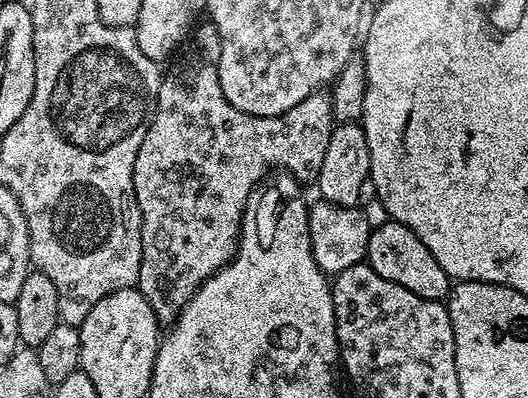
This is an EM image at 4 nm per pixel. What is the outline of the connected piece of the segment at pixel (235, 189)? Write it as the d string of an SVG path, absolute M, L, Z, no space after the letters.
M211 20L201 21L193 29L190 41L183 47L179 57L167 67L169 70L163 71L160 79L160 91L156 97L156 114L146 132L146 140L142 140L142 148L138 148L138 152L134 156L134 196L138 200L138 208L142 212L142 264L136 277L136 286L140 295L150 304L157 323L160 324L175 322L176 317L180 315L180 309L200 291L200 285L211 274L218 273L222 267L231 262L232 257L236 254L236 243L240 236L240 222L244 219L244 206L248 202L248 197L252 195L253 189L259 187L269 177L268 170L287 172L301 184L315 183L317 176L320 175L322 160L326 160L326 147L330 145L330 136L334 125L331 93L315 90L310 96L306 96L306 100L302 100L302 104L294 104L294 108L290 108L290 112L282 112L282 116L250 116L246 112L234 108L234 104L230 104L226 100L218 76L219 55L218 28L214 28Z

